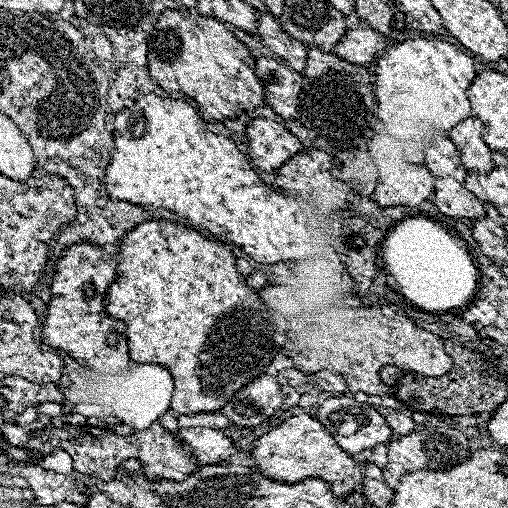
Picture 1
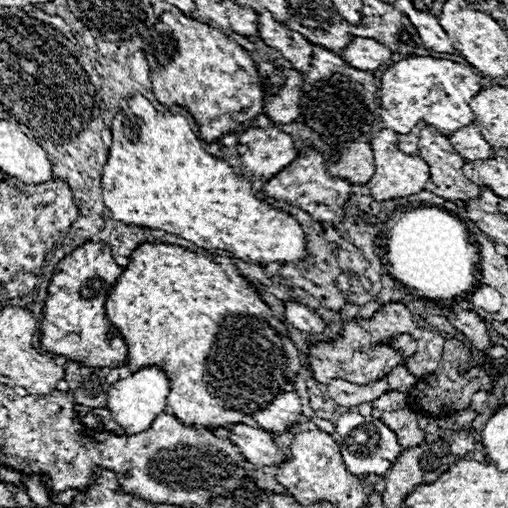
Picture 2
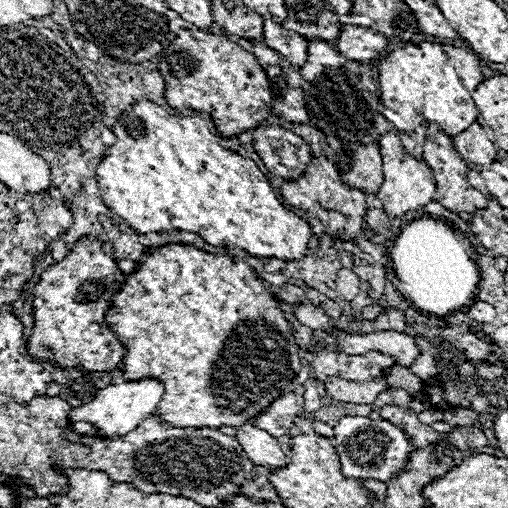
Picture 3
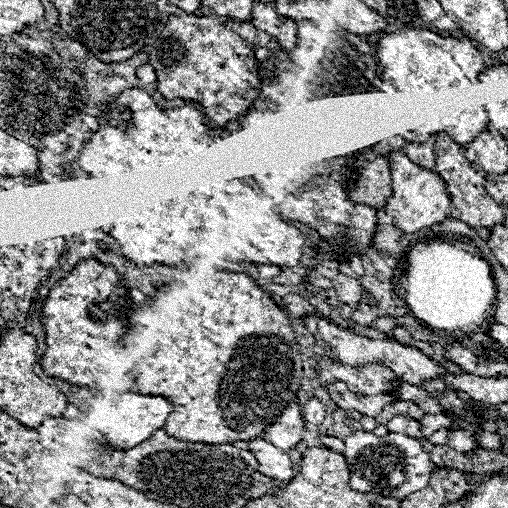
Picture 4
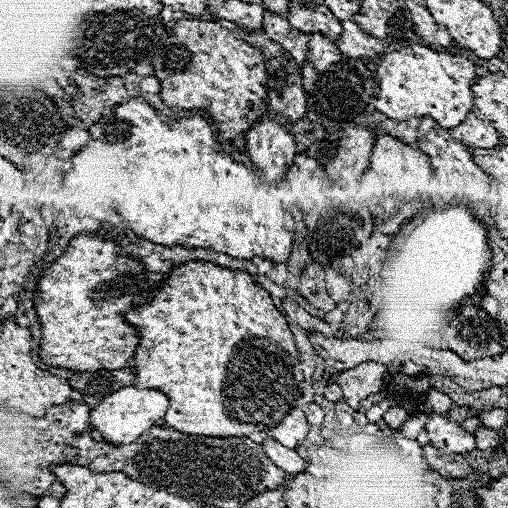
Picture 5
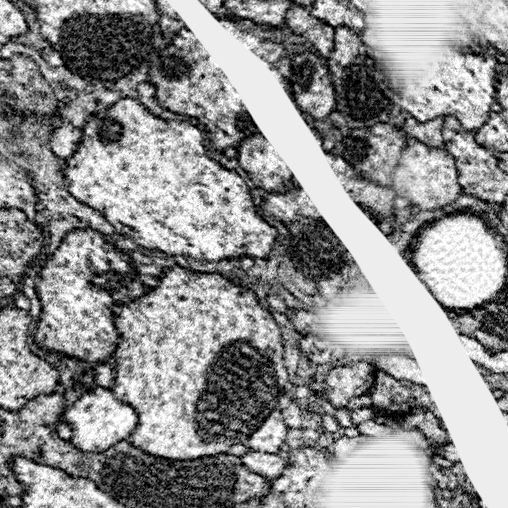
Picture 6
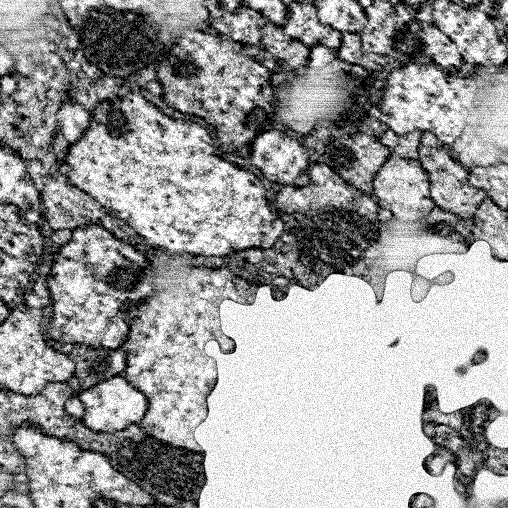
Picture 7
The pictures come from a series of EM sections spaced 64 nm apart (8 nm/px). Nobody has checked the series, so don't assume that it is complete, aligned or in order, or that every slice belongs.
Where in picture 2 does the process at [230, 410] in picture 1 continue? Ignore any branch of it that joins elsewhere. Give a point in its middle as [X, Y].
[287, 408]

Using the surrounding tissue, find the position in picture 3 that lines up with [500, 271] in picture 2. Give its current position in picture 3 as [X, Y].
[496, 284]

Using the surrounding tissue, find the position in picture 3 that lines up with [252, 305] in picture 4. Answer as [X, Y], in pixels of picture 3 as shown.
[249, 295]

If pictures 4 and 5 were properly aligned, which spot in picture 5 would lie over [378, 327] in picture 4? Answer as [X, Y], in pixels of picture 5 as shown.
[368, 324]

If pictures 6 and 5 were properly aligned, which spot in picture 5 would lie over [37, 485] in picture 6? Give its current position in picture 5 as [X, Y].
[69, 485]

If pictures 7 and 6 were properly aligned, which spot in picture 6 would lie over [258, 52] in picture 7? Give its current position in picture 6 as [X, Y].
[283, 35]

